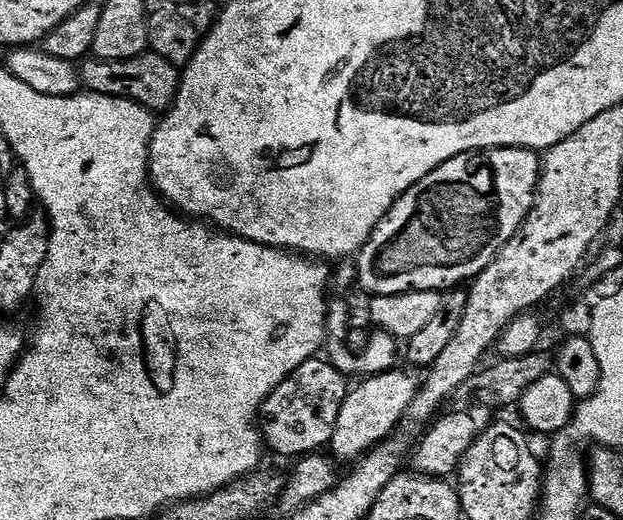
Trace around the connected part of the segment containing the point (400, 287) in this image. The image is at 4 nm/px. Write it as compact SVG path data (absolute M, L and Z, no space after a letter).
M478 149L475 153L461 153L452 159L448 159L440 167L436 167L420 183L416 183L406 193L401 193L394 206L387 211L384 219L372 231L366 244L358 250L356 262L358 261L358 285L370 297L380 295L404 295L416 291L449 291L463 283L473 282L486 270L488 263L496 259L496 255L516 235L516 231L526 221L530 208L534 206L534 194L538 191L538 178L540 176L540 157L533 149Z

